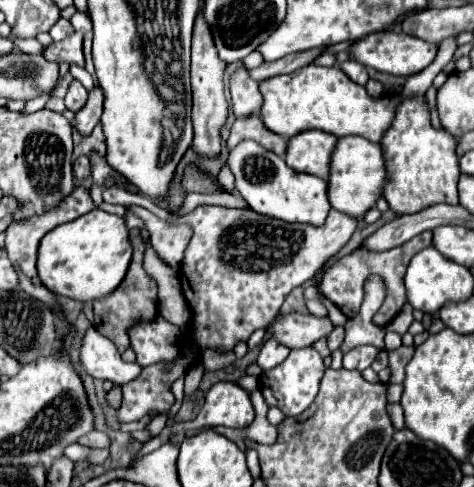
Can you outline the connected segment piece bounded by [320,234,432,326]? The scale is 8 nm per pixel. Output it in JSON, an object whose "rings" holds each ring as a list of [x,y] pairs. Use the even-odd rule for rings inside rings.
{"rings":[[[420,234],[420,236],[414,236],[412,240],[408,240],[408,244],[404,246],[398,246],[398,248],[392,248],[392,250],[386,250],[386,252],[372,252],[368,248],[356,248],[352,254],[340,258],[336,264],[330,266],[330,276],[324,276],[322,284],[320,284],[320,290],[326,298],[330,298],[342,312],[346,318],[352,318],[358,314],[360,310],[360,304],[362,304],[362,294],[364,294],[364,282],[370,274],[380,274],[384,276],[386,280],[386,288],[388,288],[388,296],[386,296],[386,304],[382,304],[380,312],[376,312],[376,316],[372,318],[374,324],[378,326],[386,326],[400,310],[402,306],[406,304],[406,292],[404,292],[404,272],[406,272],[406,266],[408,262],[412,260],[412,256],[416,252],[420,252],[422,248],[428,248],[432,246],[432,234]]]}

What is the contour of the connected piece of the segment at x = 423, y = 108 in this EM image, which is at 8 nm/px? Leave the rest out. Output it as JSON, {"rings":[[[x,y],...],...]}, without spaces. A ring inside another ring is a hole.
{"rings":[[[426,96],[402,98],[396,106],[394,120],[384,132],[382,156],[386,164],[386,184],[384,198],[390,208],[398,214],[414,214],[432,204],[458,204],[458,156],[456,156],[456,138],[446,130],[436,130],[430,124],[430,106]]]}

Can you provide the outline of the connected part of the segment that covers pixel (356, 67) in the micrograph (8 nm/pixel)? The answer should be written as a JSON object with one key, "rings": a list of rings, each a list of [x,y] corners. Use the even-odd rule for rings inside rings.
{"rings":[[[356,60],[342,62],[342,64],[340,64],[340,68],[348,74],[348,78],[350,78],[350,80],[354,80],[354,82],[356,82],[356,84],[360,84],[360,86],[364,86],[364,84],[368,82],[366,66],[362,66],[360,62],[356,62]]]}

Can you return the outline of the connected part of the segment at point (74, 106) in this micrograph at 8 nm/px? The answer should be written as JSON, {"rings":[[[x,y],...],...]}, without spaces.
{"rings":[[[74,80],[74,82],[70,84],[70,88],[68,88],[66,98],[64,98],[66,108],[72,110],[72,112],[78,112],[78,110],[86,104],[86,100],[88,100],[88,90],[86,90],[78,80]]]}

